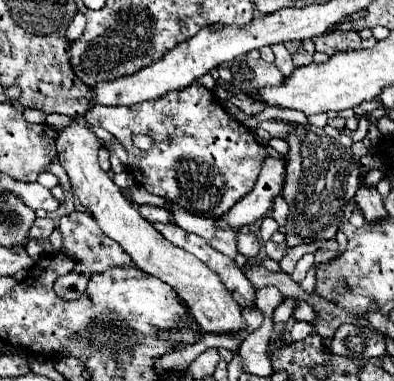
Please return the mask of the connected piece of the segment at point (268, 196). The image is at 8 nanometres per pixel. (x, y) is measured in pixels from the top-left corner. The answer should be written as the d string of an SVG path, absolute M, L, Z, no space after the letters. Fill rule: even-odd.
M268 157L252 193L246 195L246 199L240 199L230 213L218 219L218 223L222 223L222 227L242 229L264 219L270 213L274 199L282 193L282 179L286 179L286 157Z

